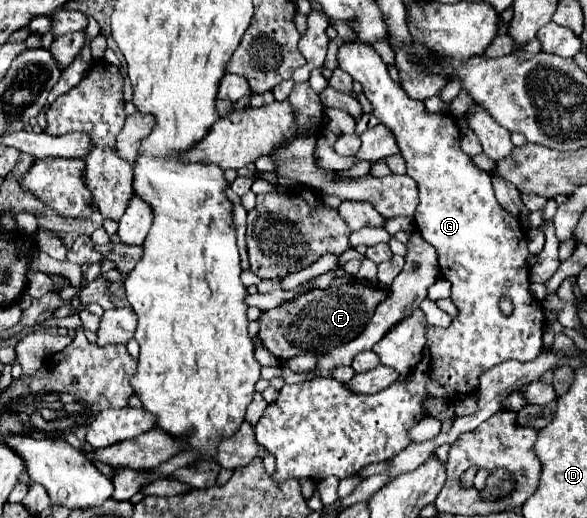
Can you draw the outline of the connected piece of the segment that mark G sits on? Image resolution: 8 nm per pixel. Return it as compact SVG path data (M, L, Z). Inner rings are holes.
M338 42L338 64L362 84L366 98L374 106L374 116L384 126L388 126L398 140L400 154L406 160L406 174L416 180L420 192L420 204L414 212L416 228L424 236L424 240L438 250L440 270L444 278L452 282L450 300L458 308L458 316L452 318L452 324L448 328L428 326L426 346L422 348L422 360L418 362L418 366L412 370L412 374L408 374L404 382L396 380L378 394L352 394L342 386L342 382L334 378L312 378L302 384L286 384L280 390L278 400L268 404L264 416L254 428L256 442L276 458L276 482L284 482L290 478L324 480L328 476L336 476L342 480L352 476L354 470L360 470L368 464L390 460L412 442L408 432L412 426L426 418L424 402L428 402L430 398L452 402L458 396L476 392L480 374L500 362L534 360L542 350L542 334L546 326L544 308L528 290L530 270L526 266L526 234L518 226L518 220L508 216L508 212L498 204L492 190L490 174L476 168L470 156L460 150L460 130L454 118L444 114L428 114L420 100L408 98L402 86L390 78L386 64L376 54L376 50L372 50L370 44ZM502 296L508 296L512 300L512 316L504 316L500 312L498 300Z

